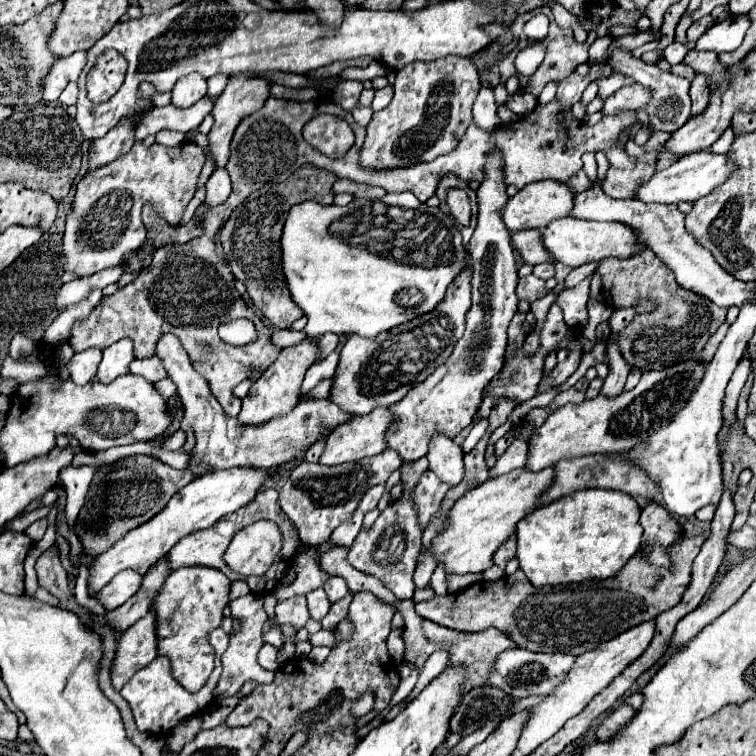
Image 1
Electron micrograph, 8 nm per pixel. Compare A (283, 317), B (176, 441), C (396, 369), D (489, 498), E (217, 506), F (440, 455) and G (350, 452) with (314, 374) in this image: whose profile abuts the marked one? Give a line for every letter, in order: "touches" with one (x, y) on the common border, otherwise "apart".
A: apart
B: apart
C: touches (337, 362)
D: apart
E: apart
F: apart
G: apart

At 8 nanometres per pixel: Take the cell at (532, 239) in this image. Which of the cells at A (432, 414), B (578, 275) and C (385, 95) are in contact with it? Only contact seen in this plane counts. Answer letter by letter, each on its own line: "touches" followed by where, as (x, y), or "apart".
A: touches (510, 240)
B: apart
C: apart

